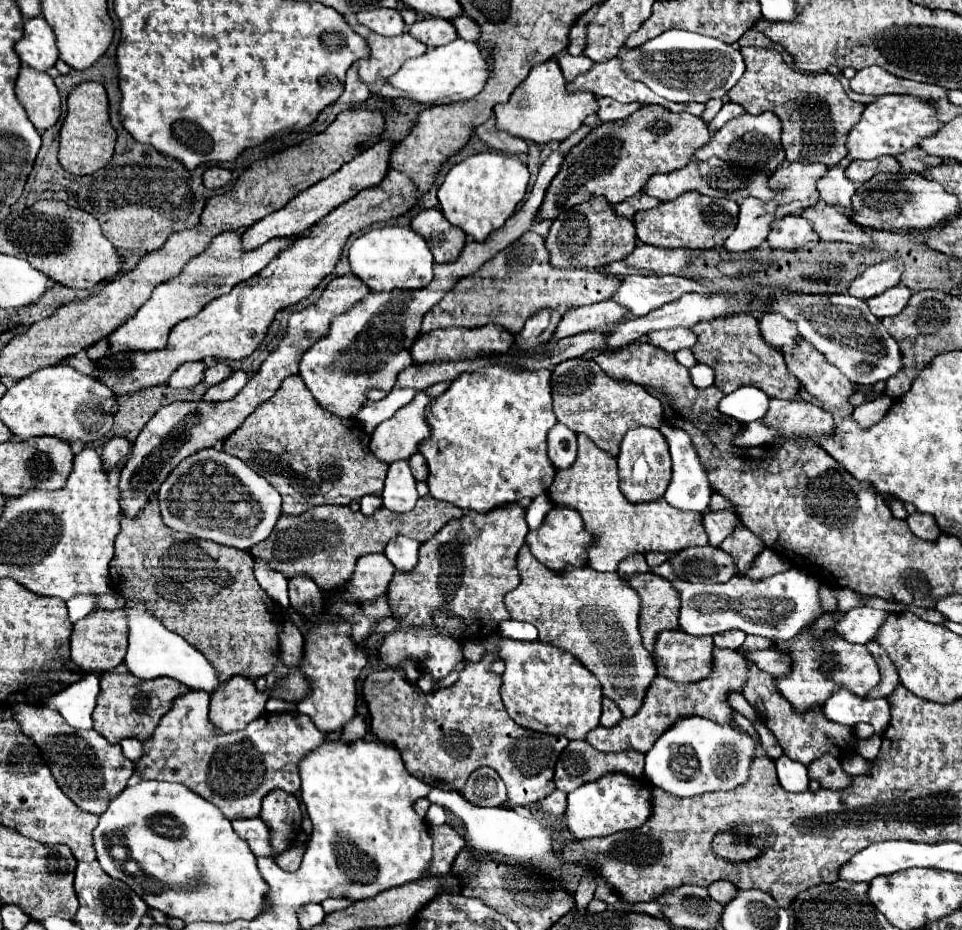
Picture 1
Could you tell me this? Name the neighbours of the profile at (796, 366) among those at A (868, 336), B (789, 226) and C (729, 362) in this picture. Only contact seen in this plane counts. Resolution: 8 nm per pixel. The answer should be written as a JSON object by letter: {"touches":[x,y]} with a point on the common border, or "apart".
{"A":{"touches":[829,362]},"B":"apart","C":{"touches":[788,369]}}

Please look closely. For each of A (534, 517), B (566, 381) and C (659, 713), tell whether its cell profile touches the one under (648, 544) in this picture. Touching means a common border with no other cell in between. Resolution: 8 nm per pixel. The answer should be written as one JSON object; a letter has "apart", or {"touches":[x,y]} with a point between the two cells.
{"A":{"touches":[550,499]},"B":{"touches":[597,445]},"C":"apart"}

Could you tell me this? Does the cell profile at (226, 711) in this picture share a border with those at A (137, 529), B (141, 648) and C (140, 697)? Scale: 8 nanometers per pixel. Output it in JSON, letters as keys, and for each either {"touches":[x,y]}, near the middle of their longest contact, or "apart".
{"A":{"touches":[240,676]},"B":{"touches":[216,689]},"C":"apart"}

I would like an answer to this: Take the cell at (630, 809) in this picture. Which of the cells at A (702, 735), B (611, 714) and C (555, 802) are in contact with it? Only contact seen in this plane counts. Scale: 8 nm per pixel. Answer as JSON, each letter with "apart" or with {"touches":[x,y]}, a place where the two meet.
{"A":{"touches":[649,781]},"B":"apart","C":{"touches":[566,806]}}

